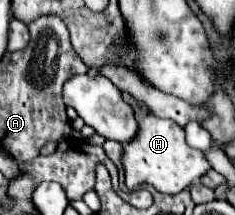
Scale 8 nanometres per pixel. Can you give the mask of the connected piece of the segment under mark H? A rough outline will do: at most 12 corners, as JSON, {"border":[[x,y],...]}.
{"border":[[151,113],[125,143],[125,183],[175,195],[211,169],[185,129]]}

